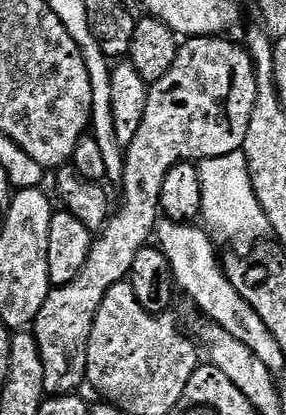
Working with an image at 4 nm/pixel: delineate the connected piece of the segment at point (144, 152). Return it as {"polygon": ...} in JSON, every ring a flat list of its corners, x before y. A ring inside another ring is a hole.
{"polygon":[[212,35,209,37,188,37,182,42,177,51,177,57,173,59,173,67,169,67,169,71,165,75,161,75,161,79,157,79,147,91,147,102,145,103,144,118,141,119,141,127,137,130,137,135,133,141,125,149,126,157,124,159,124,179,121,184,123,190,123,202,118,202,117,212,112,215,107,221,107,226,100,229,97,236,92,240,91,250,89,251,89,259,85,259,85,267,81,267,81,275,77,275,77,279,73,279,73,283,65,283,64,285,54,286,51,294,45,299,45,307,41,307,41,311,37,315,33,326,33,334,37,347,40,349,41,364,44,367,44,391,47,395,53,397,70,397,80,392,79,388,84,388,87,380,87,352,89,351,89,335,93,331,93,319,97,315,97,311,101,307,101,303,105,299,105,295,114,285,124,284,131,276,131,268,133,267,133,259,137,259,137,251,141,251,152,240,151,232,156,229,161,221,161,210,159,208,159,196,161,195,161,183,165,183,165,175,169,175,169,171,174,165,180,165,183,161,198,163,205,159,213,159,221,155,229,155,230,153,238,153,242,150,245,143,245,133,249,128,250,115,253,113,253,107,257,98,257,75,255,74,254,63,248,56,246,48,242,44,234,45,231,41,226,41,228,38,223,35]]}

